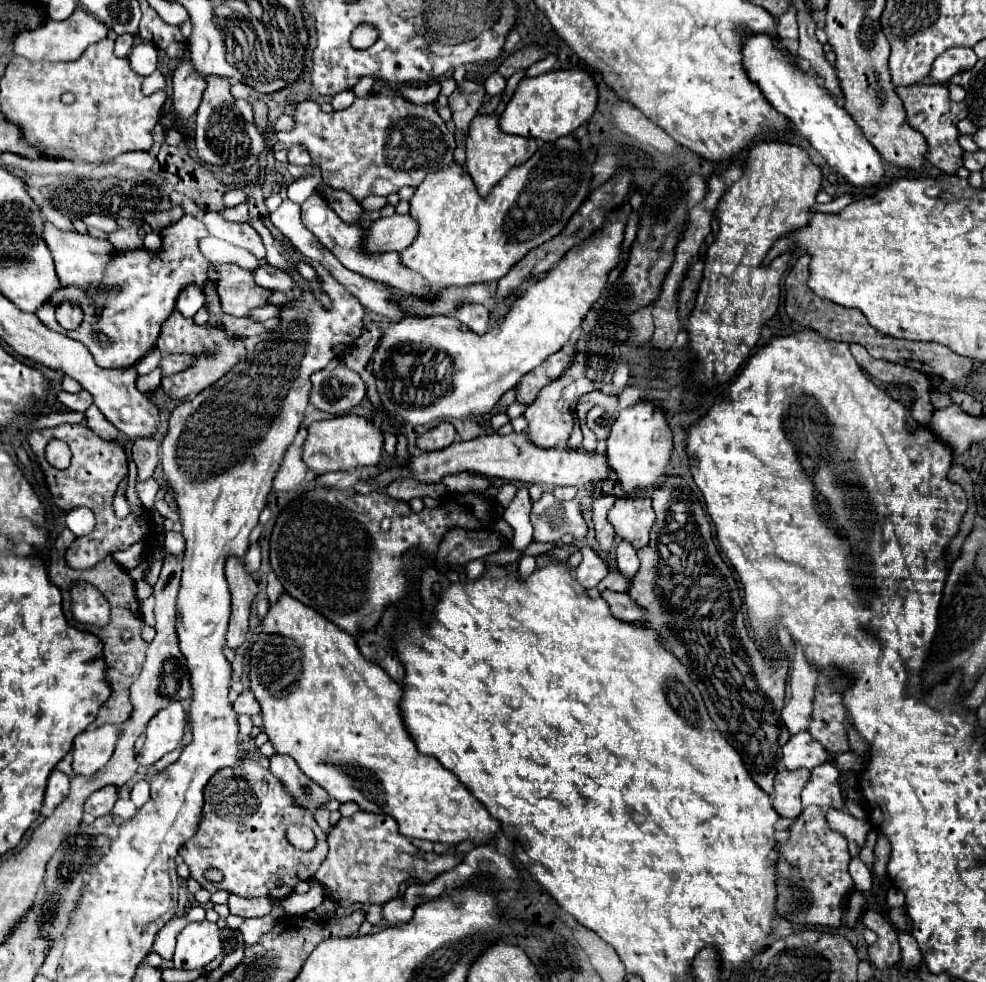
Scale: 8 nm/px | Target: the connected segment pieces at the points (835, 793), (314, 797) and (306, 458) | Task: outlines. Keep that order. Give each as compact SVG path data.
M831 763L819 765L811 770L811 778L801 792L803 806L815 804L823 810L843 808L843 798L841 798L841 788L838 783L839 776L839 770Z
M273 754L269 758L269 770L285 784L287 792L297 800L301 806L321 806L327 804L327 792L317 786L311 778L307 778L301 768L295 764L295 760L287 754Z
M345 414L331 420L313 422L309 426L309 436L303 446L303 462L309 470L315 470L317 474L333 472L333 470L355 470L365 466L377 466L381 460L381 448L383 448L383 432L377 428L371 420L357 416L357 414Z

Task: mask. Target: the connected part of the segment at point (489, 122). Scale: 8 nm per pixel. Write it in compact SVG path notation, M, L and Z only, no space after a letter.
M477 114L471 124L469 132L465 138L467 144L467 170L481 194L487 194L495 182L499 182L511 168L523 164L527 158L531 158L537 150L537 144L533 138L523 138L523 136L513 136L505 134L499 128L499 118L495 114Z

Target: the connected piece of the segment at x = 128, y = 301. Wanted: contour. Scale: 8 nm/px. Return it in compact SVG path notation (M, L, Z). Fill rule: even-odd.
M183 214L183 218L159 232L161 248L159 252L149 252L145 248L139 250L115 250L111 262L103 270L101 288L105 288L107 296L101 310L101 320L95 320L95 300L83 296L87 288L65 286L59 288L49 296L49 300L35 312L37 318L51 330L69 336L73 340L83 342L89 352L93 354L95 362L101 368L129 368L135 366L149 350L155 348L161 324L169 318L175 308L175 300L179 292L189 286L197 284L199 288L207 282L209 260L201 254L199 242L207 236L207 228L191 214ZM55 298L75 298L79 300L85 318L77 330L65 330L55 320ZM103 332L109 338L109 346L103 346L95 334Z

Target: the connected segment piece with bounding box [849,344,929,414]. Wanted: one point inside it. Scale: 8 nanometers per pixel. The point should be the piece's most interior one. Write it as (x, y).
(885, 371)

